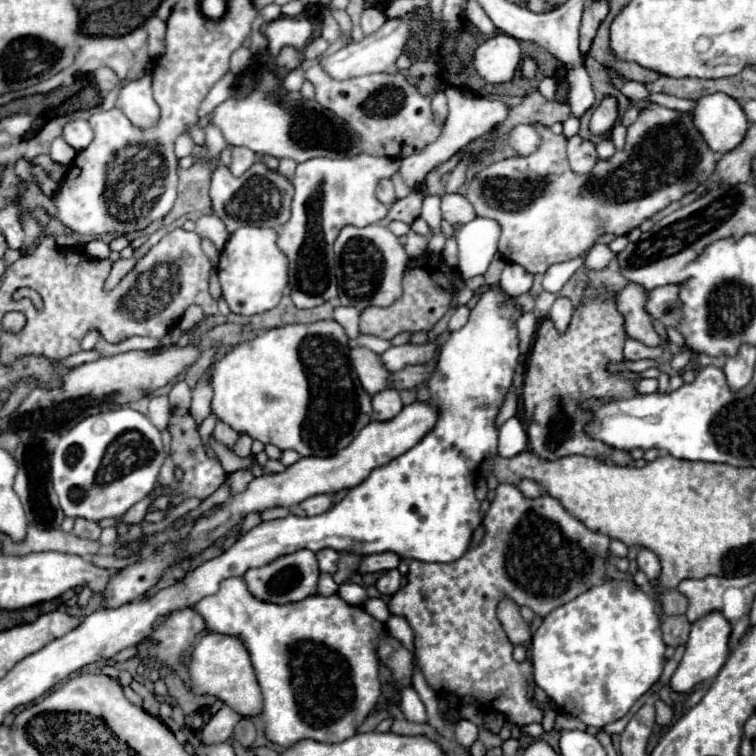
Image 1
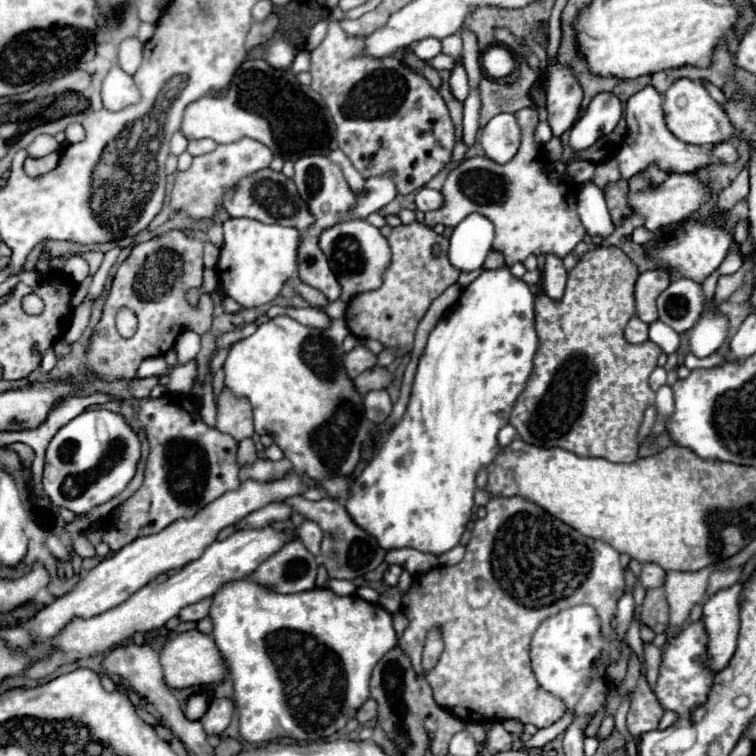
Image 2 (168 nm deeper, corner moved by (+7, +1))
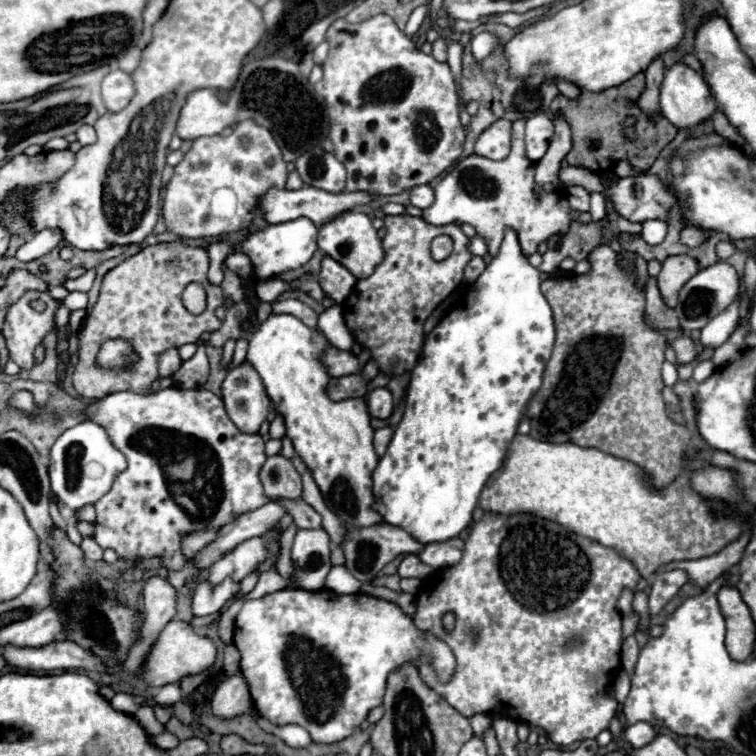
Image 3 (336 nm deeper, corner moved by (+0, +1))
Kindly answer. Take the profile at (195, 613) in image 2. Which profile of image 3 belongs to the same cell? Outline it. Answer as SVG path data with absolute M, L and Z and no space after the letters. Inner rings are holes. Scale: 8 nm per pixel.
M224 578L220 586L208 586L208 582L200 582L194 600L192 612L194 616L212 616L222 610L222 606L240 590L240 582L232 582L232 578Z

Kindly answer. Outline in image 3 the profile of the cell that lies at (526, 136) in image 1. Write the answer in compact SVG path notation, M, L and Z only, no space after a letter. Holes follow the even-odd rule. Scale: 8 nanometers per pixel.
M496 120L488 130L484 130L474 144L474 154L486 156L492 160L502 160L510 152L510 120Z

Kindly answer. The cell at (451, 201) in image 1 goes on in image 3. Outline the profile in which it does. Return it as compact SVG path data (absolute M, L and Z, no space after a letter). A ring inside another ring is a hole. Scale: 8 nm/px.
M424 184L424 186L414 186L410 192L410 204L416 206L416 208L428 208L432 202L434 202L434 190L432 186Z

